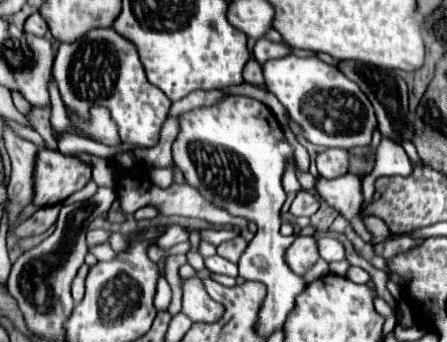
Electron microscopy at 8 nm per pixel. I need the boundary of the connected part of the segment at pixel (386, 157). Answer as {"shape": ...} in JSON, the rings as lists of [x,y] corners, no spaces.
{"shape":[[[383,137],[377,147],[375,169],[365,177],[365,181],[375,181],[381,175],[407,175],[411,173],[411,161],[403,147],[389,137]]]}

